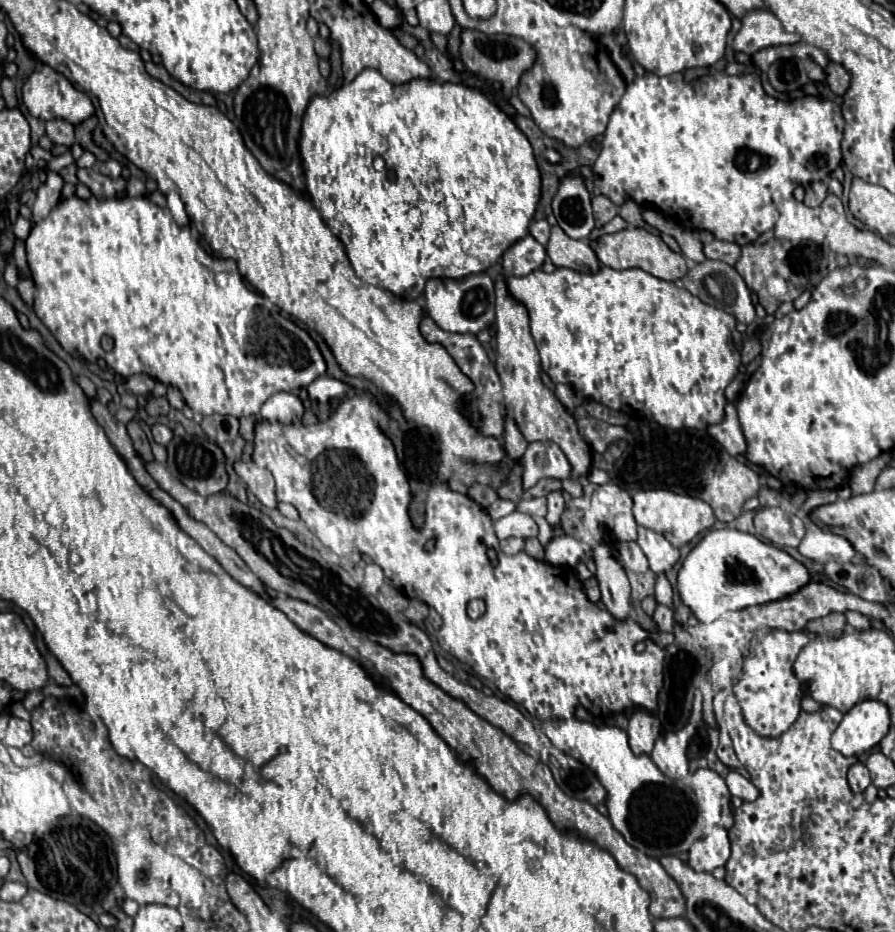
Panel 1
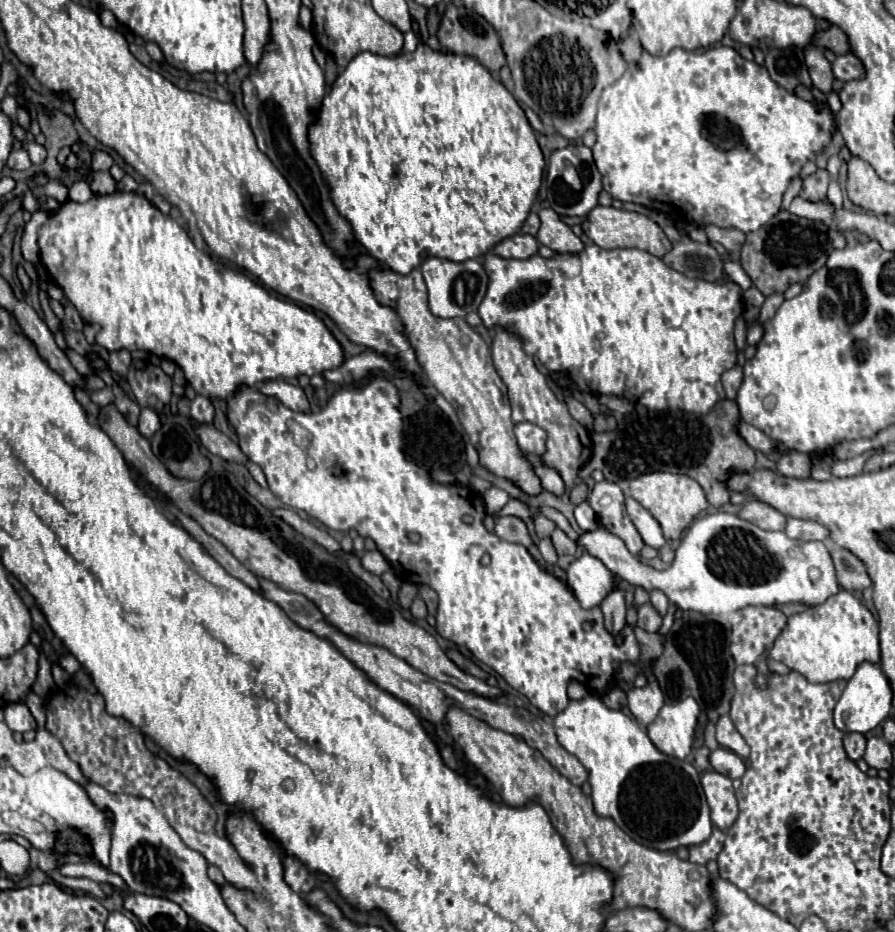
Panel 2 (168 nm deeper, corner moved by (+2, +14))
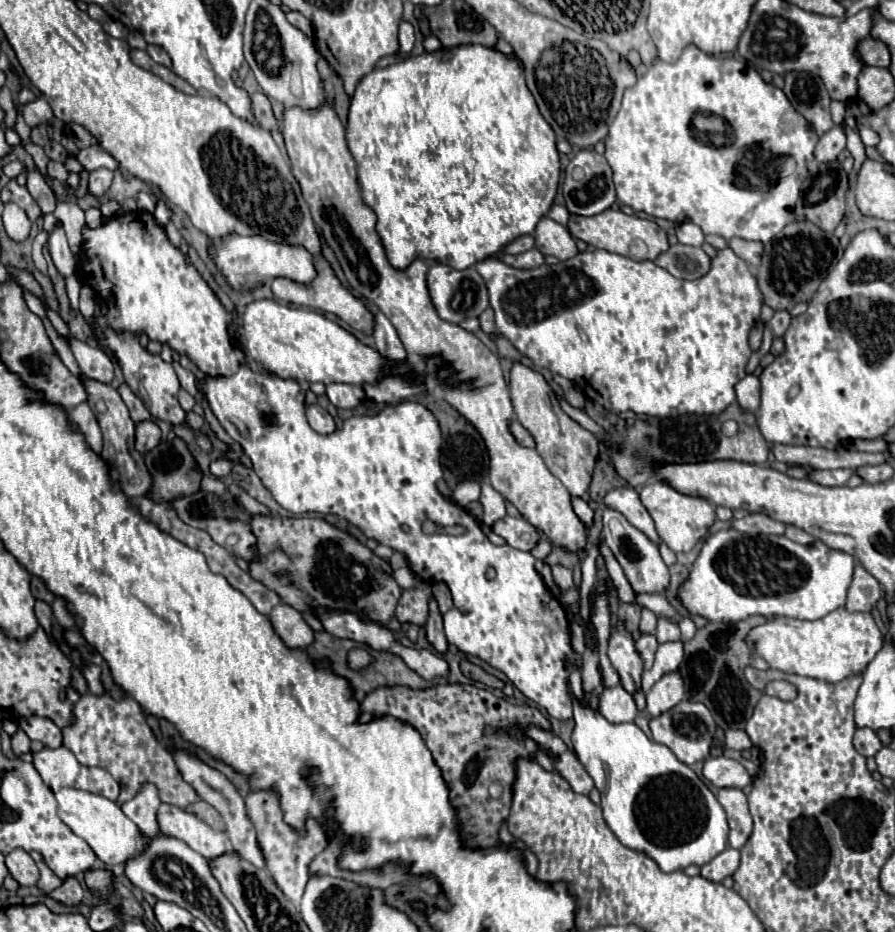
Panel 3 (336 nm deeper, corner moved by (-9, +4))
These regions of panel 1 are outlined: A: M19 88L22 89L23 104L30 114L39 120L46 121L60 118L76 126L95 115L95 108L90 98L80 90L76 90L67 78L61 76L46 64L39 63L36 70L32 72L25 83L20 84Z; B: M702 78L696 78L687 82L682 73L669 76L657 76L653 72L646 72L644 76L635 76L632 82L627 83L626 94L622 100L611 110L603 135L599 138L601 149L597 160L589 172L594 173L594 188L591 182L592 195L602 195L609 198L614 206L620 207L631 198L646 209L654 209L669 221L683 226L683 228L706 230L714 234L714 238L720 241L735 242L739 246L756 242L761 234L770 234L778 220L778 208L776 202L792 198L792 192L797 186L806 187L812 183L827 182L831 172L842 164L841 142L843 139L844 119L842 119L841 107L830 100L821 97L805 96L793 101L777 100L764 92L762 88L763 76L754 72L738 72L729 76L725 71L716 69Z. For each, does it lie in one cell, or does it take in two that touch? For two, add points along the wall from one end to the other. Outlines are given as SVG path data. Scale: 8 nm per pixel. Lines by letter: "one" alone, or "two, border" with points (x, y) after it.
A: one
B: one

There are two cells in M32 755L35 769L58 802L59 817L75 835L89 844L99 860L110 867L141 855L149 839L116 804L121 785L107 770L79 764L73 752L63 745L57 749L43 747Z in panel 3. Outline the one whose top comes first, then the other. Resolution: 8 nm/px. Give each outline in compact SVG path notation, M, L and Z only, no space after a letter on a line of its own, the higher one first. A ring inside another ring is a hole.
M61 745L57 749L43 747L40 752L32 755L34 759L32 763L34 763L35 769L39 772L43 782L51 788L54 796L55 792L59 792L63 788L76 788L76 790L98 794L98 796L103 796L113 802L117 801L121 789L120 783L117 783L115 778L112 778L111 774L108 774L104 768L79 764L73 752L65 746Z
M63 788L55 792L55 798L61 820L73 830L75 835L83 838L97 858L107 866L127 863L131 858L140 856L147 847L149 842L147 836L139 830L135 822L125 816L116 802L76 788Z

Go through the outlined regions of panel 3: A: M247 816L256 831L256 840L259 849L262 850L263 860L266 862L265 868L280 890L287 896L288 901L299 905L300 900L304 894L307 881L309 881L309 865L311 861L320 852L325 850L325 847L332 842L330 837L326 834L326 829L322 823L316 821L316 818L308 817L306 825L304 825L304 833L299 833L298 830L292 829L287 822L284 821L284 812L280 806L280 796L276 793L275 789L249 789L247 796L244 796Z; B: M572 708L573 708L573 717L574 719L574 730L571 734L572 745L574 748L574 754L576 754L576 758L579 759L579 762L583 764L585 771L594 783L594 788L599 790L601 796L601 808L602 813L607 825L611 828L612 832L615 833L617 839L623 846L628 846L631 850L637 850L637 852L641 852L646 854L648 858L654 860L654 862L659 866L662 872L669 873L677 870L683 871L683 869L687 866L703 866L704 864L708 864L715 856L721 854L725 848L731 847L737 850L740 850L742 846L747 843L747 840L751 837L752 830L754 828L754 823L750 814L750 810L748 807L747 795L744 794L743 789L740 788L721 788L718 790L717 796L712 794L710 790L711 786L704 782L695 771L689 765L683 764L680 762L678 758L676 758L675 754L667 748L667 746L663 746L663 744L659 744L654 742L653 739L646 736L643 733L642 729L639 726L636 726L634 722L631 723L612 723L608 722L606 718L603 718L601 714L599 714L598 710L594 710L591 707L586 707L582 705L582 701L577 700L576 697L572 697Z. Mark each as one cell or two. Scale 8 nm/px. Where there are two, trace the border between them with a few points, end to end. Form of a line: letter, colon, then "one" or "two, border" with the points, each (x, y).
A: one
B: two, border (716, 796), (718, 803), (725, 813), (729, 829), (727, 835), (728, 846)

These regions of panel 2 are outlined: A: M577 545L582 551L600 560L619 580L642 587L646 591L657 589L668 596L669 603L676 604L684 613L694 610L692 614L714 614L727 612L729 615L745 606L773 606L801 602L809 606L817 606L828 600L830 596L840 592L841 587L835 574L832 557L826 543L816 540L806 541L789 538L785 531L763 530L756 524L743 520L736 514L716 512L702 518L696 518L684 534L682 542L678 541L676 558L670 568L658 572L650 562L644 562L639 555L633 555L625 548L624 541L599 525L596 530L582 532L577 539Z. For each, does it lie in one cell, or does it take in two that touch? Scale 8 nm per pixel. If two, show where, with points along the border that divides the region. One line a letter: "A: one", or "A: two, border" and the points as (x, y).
A: one

